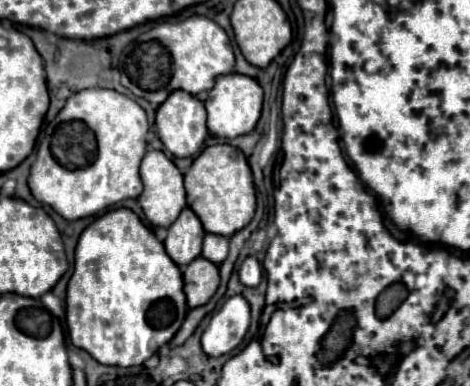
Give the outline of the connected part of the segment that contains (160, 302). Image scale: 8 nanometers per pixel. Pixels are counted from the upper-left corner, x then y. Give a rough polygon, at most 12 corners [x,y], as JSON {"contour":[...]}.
{"contour":[[115,208],[79,236],[71,342],[107,366],[169,344],[183,274]]}

